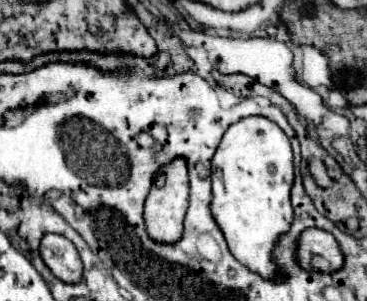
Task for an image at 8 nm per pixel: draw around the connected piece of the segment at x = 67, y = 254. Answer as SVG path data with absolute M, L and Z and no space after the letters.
M45 235L41 239L39 253L51 273L63 283L79 283L83 277L83 263L75 245L63 235Z

